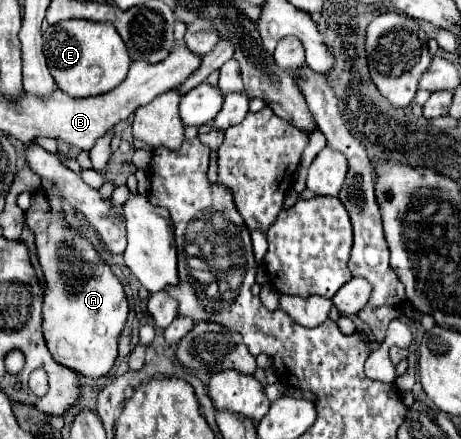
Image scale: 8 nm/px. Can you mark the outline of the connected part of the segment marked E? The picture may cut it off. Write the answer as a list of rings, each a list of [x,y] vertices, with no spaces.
[[[66,20],[50,26],[44,34],[44,54],[48,68],[58,84],[68,96],[86,98],[110,92],[122,78],[126,78],[130,68],[130,56],[120,34],[110,26],[110,22],[90,22],[90,20]]]

